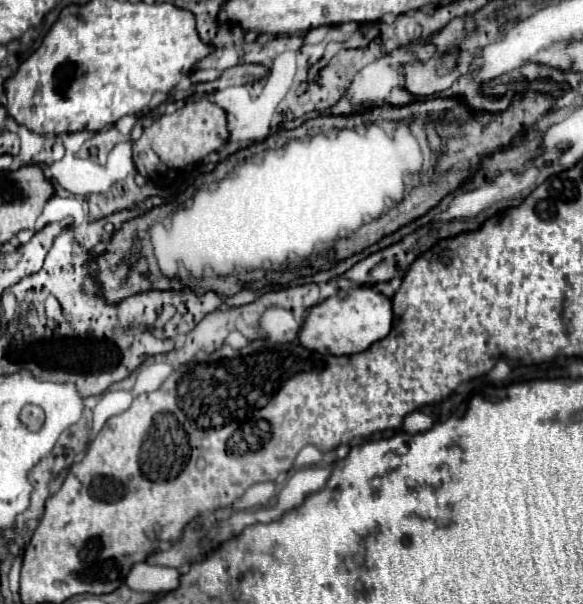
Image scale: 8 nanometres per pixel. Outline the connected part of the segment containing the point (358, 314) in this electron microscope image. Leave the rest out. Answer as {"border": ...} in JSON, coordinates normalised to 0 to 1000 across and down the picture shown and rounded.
{"border":[[[636,475],[585,478],[578,488],[537,505],[527,515],[513,565],[523,578],[554,588],[605,588],[626,581],[636,568],[657,561],[671,548],[674,505],[671,495]]]}

